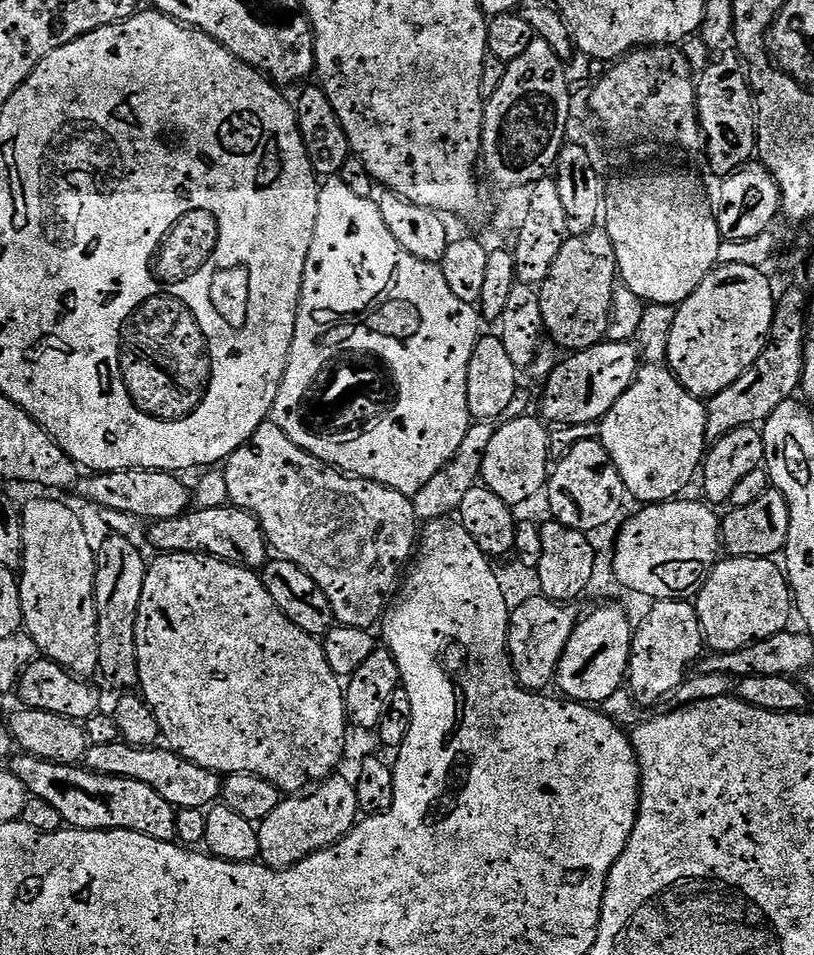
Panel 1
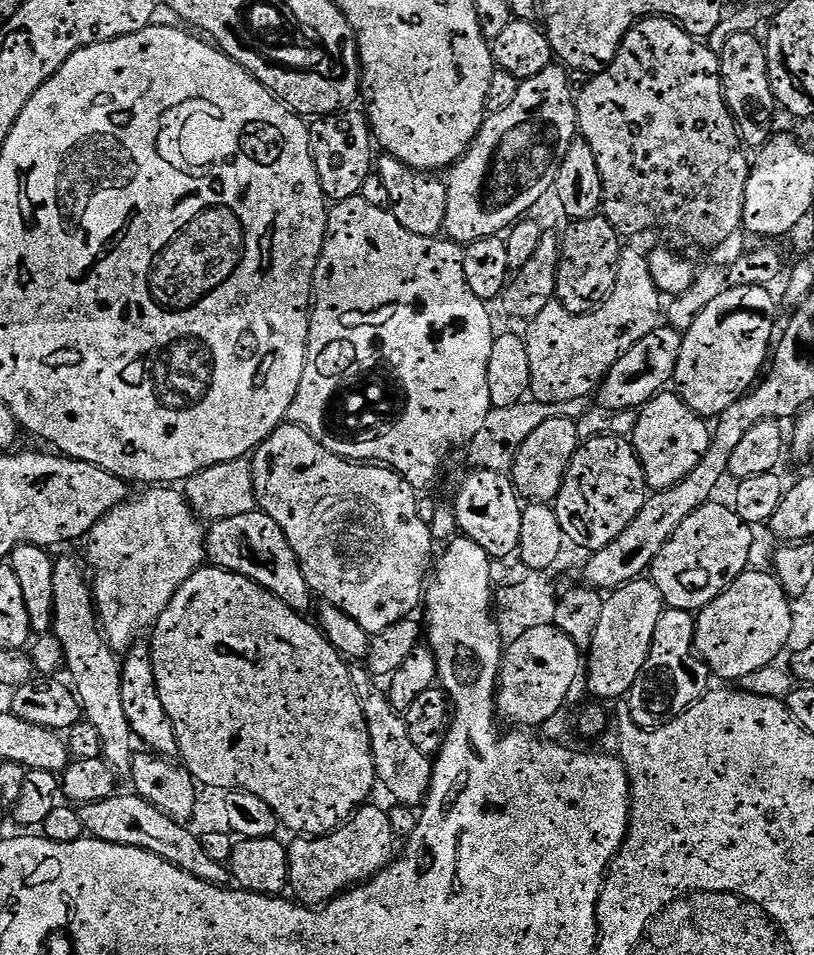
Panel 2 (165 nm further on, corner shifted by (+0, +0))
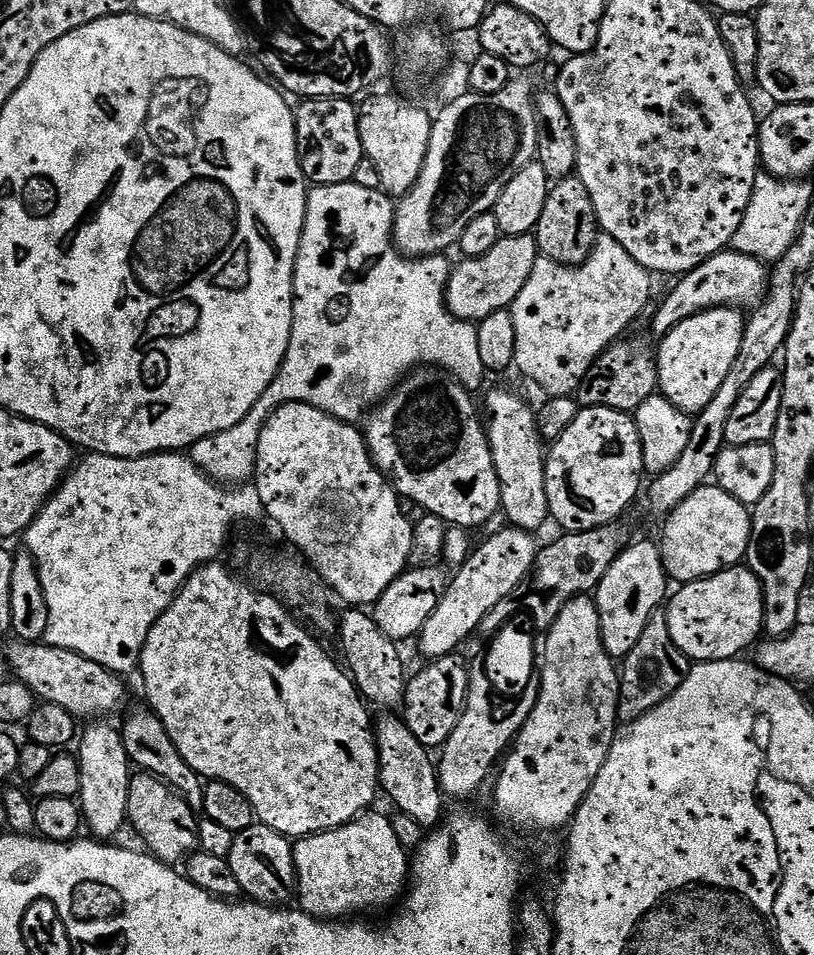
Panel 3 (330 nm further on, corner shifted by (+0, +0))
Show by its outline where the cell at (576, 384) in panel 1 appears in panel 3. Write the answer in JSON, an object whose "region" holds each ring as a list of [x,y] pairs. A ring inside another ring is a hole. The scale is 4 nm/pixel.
{"region":[[[725,250],[712,256],[693,272],[686,272],[675,281],[676,289],[664,300],[664,305],[656,312],[652,320],[652,328],[657,337],[663,338],[686,318],[706,312],[709,308],[739,306],[744,310],[752,310],[764,303],[770,285],[770,272],[765,261],[756,260],[741,252]]]}

